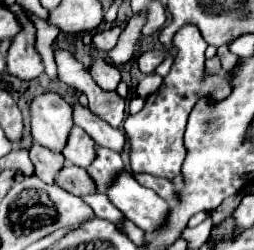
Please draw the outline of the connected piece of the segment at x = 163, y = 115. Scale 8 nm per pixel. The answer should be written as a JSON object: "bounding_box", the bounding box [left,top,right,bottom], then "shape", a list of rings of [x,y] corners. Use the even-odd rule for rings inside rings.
{"bounding_box":[123,25,231,179],"shape":[[[185,25],[177,31],[173,39],[179,49],[177,61],[171,67],[171,73],[163,79],[159,91],[147,97],[145,107],[137,115],[129,115],[123,123],[125,135],[131,145],[131,169],[135,173],[151,173],[165,179],[175,179],[181,173],[181,165],[187,157],[187,147],[183,145],[183,133],[187,125],[187,117],[195,103],[201,97],[209,101],[221,101],[231,91],[231,75],[207,75],[205,71],[205,49],[207,43],[201,37],[201,31],[193,25]]]}

